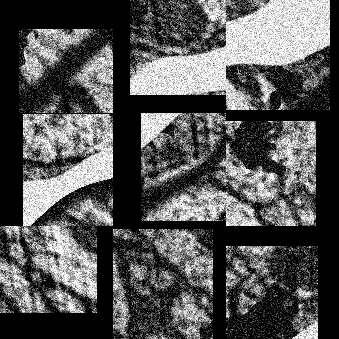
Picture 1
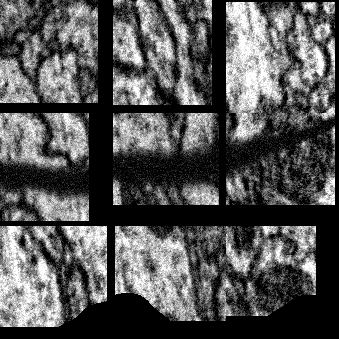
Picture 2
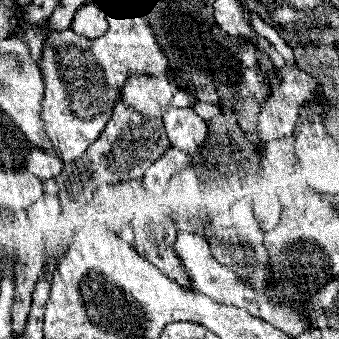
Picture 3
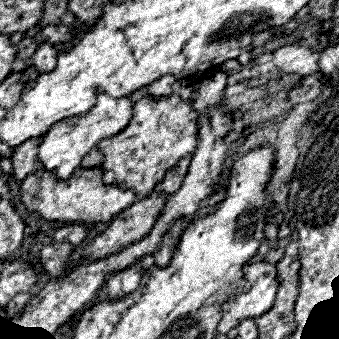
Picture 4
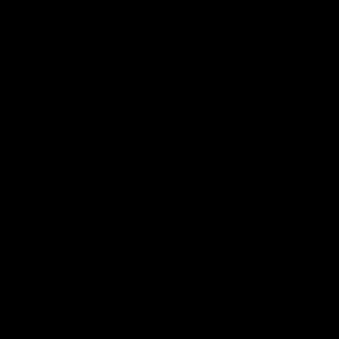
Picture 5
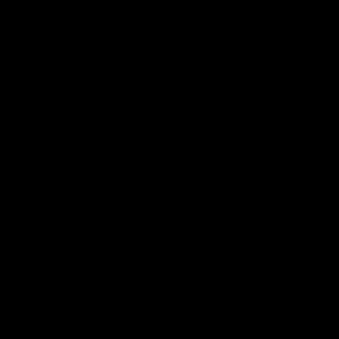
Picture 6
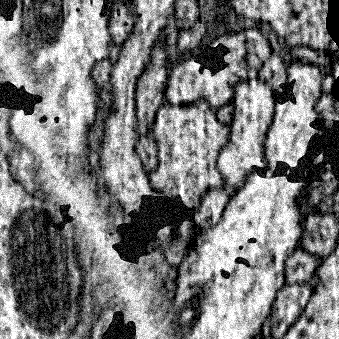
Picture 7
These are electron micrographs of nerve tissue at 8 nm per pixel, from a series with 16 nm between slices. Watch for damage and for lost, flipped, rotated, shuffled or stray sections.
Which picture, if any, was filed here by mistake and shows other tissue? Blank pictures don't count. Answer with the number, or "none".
3

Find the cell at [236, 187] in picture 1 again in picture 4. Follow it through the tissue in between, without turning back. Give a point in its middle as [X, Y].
[63, 147]

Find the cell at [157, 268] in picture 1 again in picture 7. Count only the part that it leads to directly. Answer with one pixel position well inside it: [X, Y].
[187, 11]

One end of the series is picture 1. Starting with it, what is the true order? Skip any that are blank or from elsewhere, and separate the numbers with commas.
1, 7, 2, 4

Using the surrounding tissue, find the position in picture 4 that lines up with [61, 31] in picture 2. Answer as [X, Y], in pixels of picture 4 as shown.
[42, 188]

